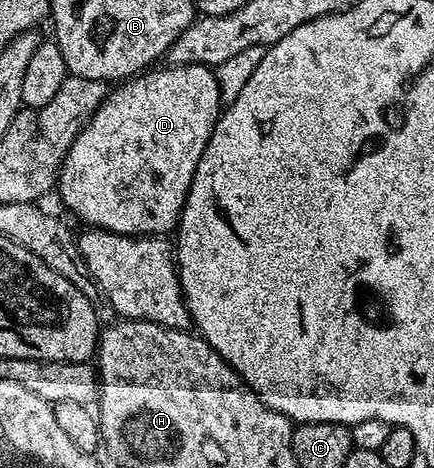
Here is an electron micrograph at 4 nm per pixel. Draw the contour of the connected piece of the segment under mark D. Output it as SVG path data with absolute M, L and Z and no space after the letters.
M173 65L170 67L152 68L144 71L122 83L116 84L108 92L104 101L99 104L97 111L85 122L75 141L69 147L69 151L63 160L63 167L59 170L57 178L57 194L63 200L63 205L75 217L80 217L84 226L93 229L104 229L110 233L120 233L130 237L150 237L152 235L167 235L178 226L179 216L183 214L183 204L187 198L187 192L191 186L193 175L197 171L197 163L213 135L213 127L219 121L221 102L219 100L219 88L215 78L214 68L206 65Z

